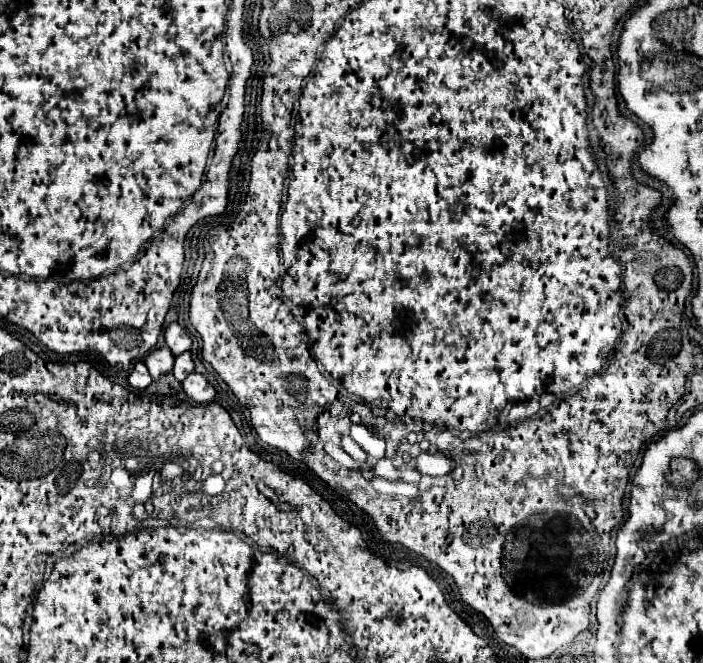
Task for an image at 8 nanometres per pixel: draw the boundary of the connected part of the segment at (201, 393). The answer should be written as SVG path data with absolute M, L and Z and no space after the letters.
M200 373L188 375L188 379L184 379L184 383L182 383L182 389L196 403L212 403L216 399L216 389Z

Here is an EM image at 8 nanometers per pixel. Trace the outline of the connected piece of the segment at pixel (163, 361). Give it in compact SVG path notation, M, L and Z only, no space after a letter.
M158 347L158 349L152 349L146 357L144 357L144 363L152 375L152 379L158 379L162 375L168 375L172 373L172 367L174 367L174 355L168 347Z

